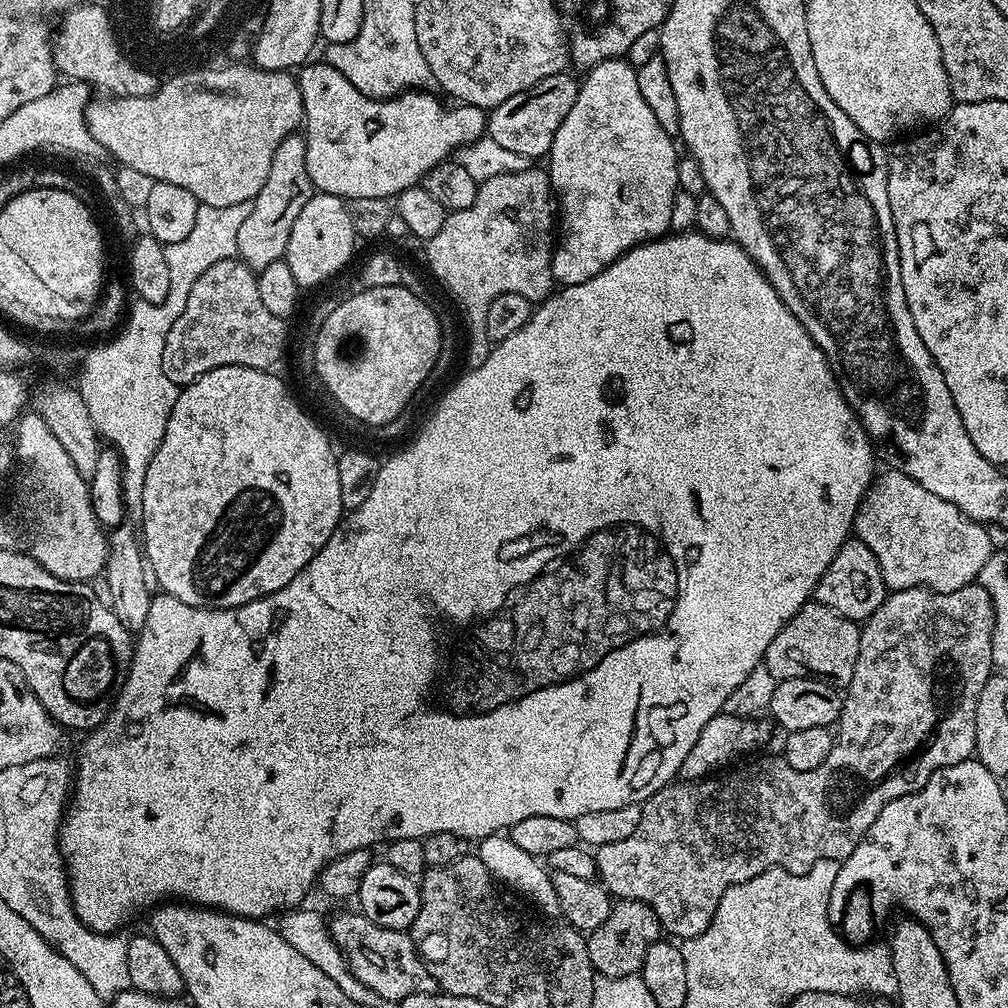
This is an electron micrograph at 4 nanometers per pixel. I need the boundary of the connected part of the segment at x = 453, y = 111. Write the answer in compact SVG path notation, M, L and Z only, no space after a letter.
M309 62L299 69L300 93L304 99L304 120L308 132L306 142L306 170L317 193L339 196L345 201L354 198L382 198L399 196L402 190L417 187L431 168L445 163L448 156L473 144L486 132L486 112L482 108L452 106L443 108L428 90L409 90L390 100L371 100L354 90L350 82L327 62Z

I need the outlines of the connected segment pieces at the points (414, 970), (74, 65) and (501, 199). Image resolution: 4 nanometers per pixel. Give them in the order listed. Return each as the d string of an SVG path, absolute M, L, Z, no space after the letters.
M353 910L353 912L340 912L336 917L331 917L330 927L334 942L340 947L340 954L348 960L348 969L351 970L353 978L364 988L369 988L373 996L381 996L385 1002L399 1002L405 1000L410 994L419 992L437 991L436 979L432 976L423 956L416 950L416 943L412 941L411 935L407 931L386 930L370 918L366 918L363 912Z
M77 3L76 7L63 13L60 28L55 29L52 53L56 59L57 73L64 72L69 81L83 82L93 89L101 88L101 93L113 97L149 96L158 87L158 76L155 71L147 72L136 64L131 64L124 57L116 36L112 33L112 20L104 8L96 4Z
M530 166L521 172L503 172L483 181L476 189L476 200L457 212L448 212L442 230L426 242L428 264L432 272L456 295L468 319L468 368L477 368L486 362L490 341L486 334L486 310L494 298L502 294L522 294L522 298L543 302L552 295L552 254L554 251L554 193L547 171Z

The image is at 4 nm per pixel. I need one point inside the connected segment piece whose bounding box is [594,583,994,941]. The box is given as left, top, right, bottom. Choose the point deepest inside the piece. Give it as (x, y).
(924, 657)

